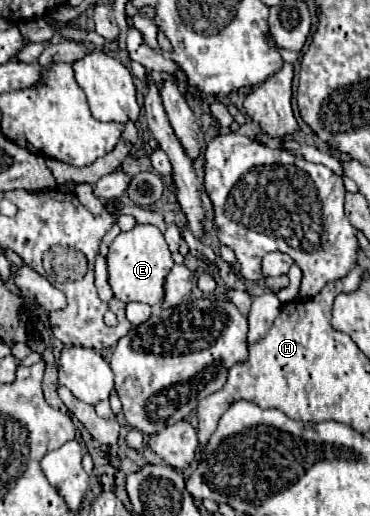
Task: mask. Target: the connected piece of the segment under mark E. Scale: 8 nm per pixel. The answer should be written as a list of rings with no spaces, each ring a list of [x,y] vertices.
[[[137,224],[133,230],[121,232],[109,246],[107,256],[109,286],[113,288],[115,298],[125,304],[129,302],[143,302],[149,306],[161,304],[165,298],[165,278],[173,264],[175,262],[159,228],[151,224]]]

